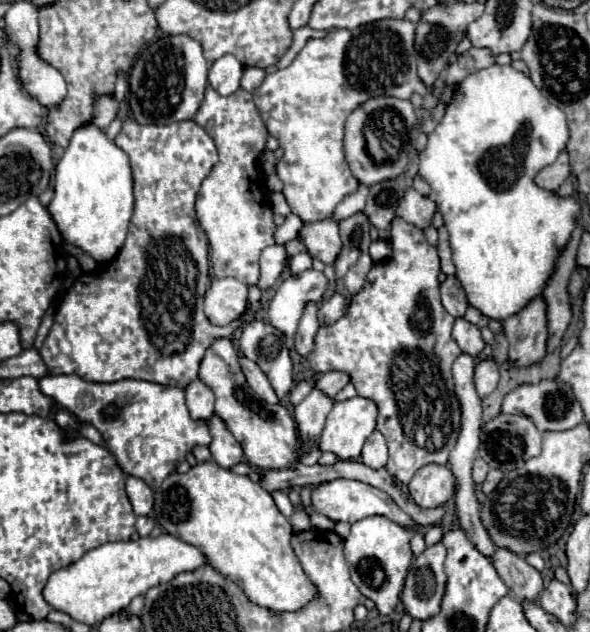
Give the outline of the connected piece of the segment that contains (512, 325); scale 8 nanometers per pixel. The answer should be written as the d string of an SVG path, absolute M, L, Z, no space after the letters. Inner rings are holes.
M542 296L532 298L518 314L506 318L502 328L510 342L508 356L514 366L530 366L544 358L548 342L548 318Z

